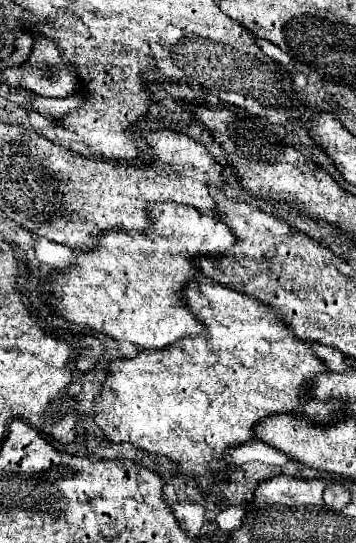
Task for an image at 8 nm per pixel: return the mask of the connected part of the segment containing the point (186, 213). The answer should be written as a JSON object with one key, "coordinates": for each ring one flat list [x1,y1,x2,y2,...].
{"coordinates":[[161,202,149,206,149,214,153,218,153,230,145,230,145,234,137,234,135,230,129,234,113,230,103,232,97,250,79,254,77,264,69,272,53,274,53,286,45,286,43,292,53,292,53,306,57,314,75,324,91,326,111,338,125,338,143,350,163,350,181,338,195,338,199,334,205,334,205,324,195,318,181,296,185,284,195,280,201,272,197,266,199,260,205,256,221,256,231,246,235,246,237,236,219,218,207,216,193,206]]}

